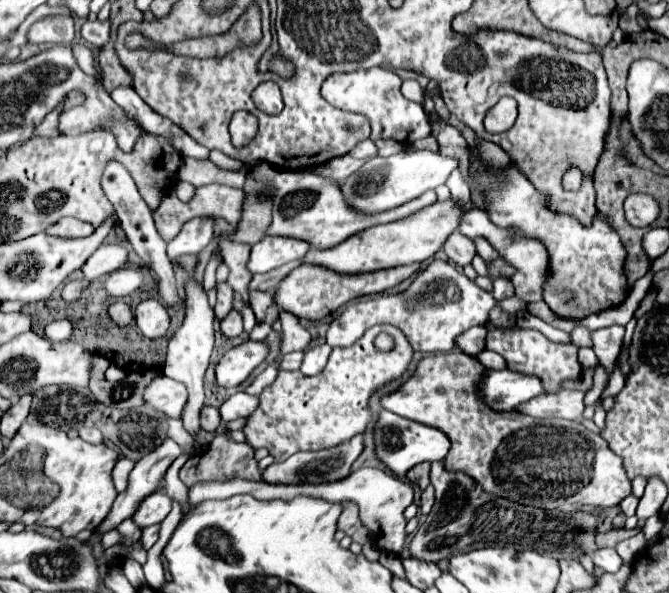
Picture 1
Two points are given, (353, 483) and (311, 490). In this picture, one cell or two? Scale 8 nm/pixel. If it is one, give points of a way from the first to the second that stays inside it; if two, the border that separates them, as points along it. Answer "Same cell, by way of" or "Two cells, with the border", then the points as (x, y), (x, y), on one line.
Same cell, by way of (332, 491)

